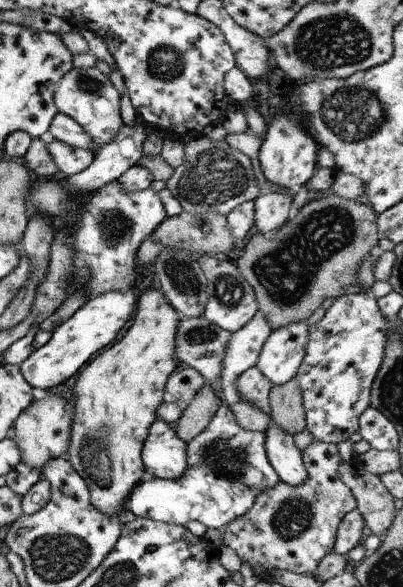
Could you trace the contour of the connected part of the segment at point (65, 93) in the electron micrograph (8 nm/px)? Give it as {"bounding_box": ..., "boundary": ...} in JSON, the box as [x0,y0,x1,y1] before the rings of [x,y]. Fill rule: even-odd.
{"bounding_box":[53,66,124,150],"boundary":[[[97,66],[71,68],[69,72],[63,74],[53,94],[53,102],[58,112],[73,118],[89,134],[89,137],[93,138],[97,144],[95,146],[97,150],[103,148],[107,142],[111,142],[124,124],[120,112],[120,101],[121,94],[111,83],[109,75],[101,72]]]}

